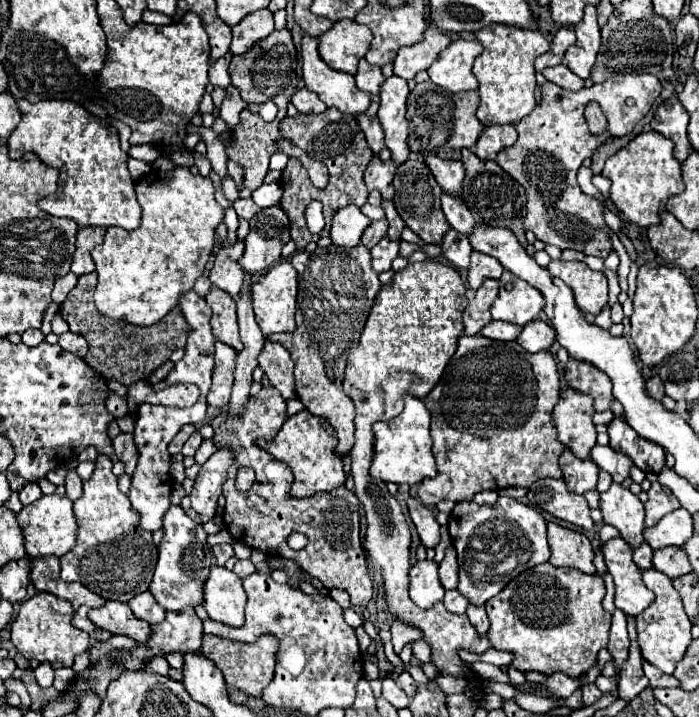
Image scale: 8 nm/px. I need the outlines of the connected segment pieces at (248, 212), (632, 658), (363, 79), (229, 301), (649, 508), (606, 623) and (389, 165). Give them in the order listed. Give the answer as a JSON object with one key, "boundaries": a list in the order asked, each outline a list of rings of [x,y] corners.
{"boundaries":[[[[237,199],[237,201],[233,201],[233,209],[237,211],[239,217],[243,217],[247,221],[259,211],[259,207],[255,207],[255,203],[251,199]]],[[[631,643],[629,659],[619,673],[619,697],[625,701],[631,701],[635,695],[639,695],[649,685],[649,679],[645,677],[641,663],[643,663],[643,657],[641,657],[639,645]]],[[[361,59],[359,61],[359,71],[355,75],[355,81],[357,81],[357,89],[359,91],[367,91],[371,95],[377,95],[383,79],[385,77],[381,73],[381,67],[375,67],[375,65],[367,63],[367,59]]],[[[213,287],[207,293],[205,301],[213,309],[213,315],[211,315],[213,335],[221,343],[227,343],[229,347],[241,351],[243,343],[239,341],[239,325],[237,325],[237,313],[235,313],[233,297],[229,293],[225,293],[223,289]]],[[[653,483],[649,489],[649,499],[645,503],[645,525],[655,525],[663,515],[677,509],[679,501],[673,495],[665,495],[659,483]]],[[[543,563],[531,567],[517,575],[507,587],[491,597],[485,603],[489,617],[489,641],[495,649],[511,651],[515,655],[513,667],[519,671],[541,671],[541,673],[567,673],[571,677],[581,677],[587,669],[597,661],[599,649],[607,647],[611,615],[603,609],[601,601],[605,597],[605,583],[599,575],[587,575],[579,569],[555,567],[551,563]]],[[[375,155],[375,157],[369,161],[367,169],[365,169],[367,189],[369,189],[369,191],[377,189],[377,191],[381,191],[383,199],[393,201],[395,194],[393,175],[395,175],[395,163],[393,163],[393,161],[383,163],[383,161]]]]}

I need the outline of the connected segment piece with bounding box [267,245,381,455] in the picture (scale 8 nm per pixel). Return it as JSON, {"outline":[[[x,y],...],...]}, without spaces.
{"outline":[[[365,245],[353,249],[317,247],[313,253],[295,253],[291,265],[299,273],[297,295],[297,329],[293,333],[273,333],[267,339],[283,345],[295,363],[295,391],[297,399],[313,415],[325,417],[337,435],[339,453],[349,453],[355,439],[355,407],[343,393],[341,383],[345,375],[347,355],[357,347],[373,299],[381,289],[381,281],[371,271],[371,257]]]}

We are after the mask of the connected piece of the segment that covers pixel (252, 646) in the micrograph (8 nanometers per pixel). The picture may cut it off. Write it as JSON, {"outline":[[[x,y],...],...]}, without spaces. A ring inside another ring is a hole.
{"outline":[[[203,635],[201,653],[205,657],[211,657],[211,661],[223,671],[227,685],[237,687],[239,691],[247,693],[249,697],[261,697],[261,691],[271,683],[273,669],[275,669],[275,653],[277,653],[277,639],[273,635],[261,635],[253,643],[235,643],[225,641],[217,635]]]}

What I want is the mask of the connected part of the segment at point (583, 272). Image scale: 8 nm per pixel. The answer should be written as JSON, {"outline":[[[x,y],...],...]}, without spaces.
{"outline":[[[551,259],[547,271],[573,289],[575,301],[583,313],[597,315],[607,303],[607,277],[589,269],[583,261]]]}

